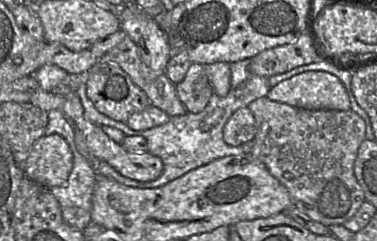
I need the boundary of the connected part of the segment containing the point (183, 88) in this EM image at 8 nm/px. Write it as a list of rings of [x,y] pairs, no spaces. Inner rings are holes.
[[[192,63],[184,79],[175,85],[177,96],[187,113],[197,114],[204,110],[214,94],[214,89],[203,65]]]

